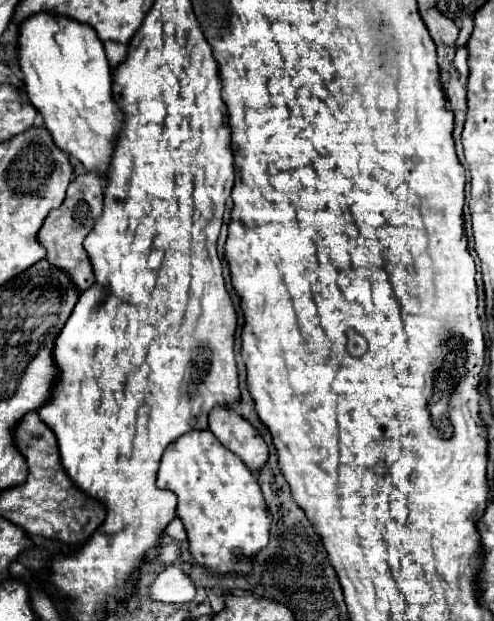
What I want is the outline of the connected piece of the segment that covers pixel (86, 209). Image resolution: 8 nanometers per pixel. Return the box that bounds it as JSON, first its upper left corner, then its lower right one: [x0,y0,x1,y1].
[38,173,102,291]

